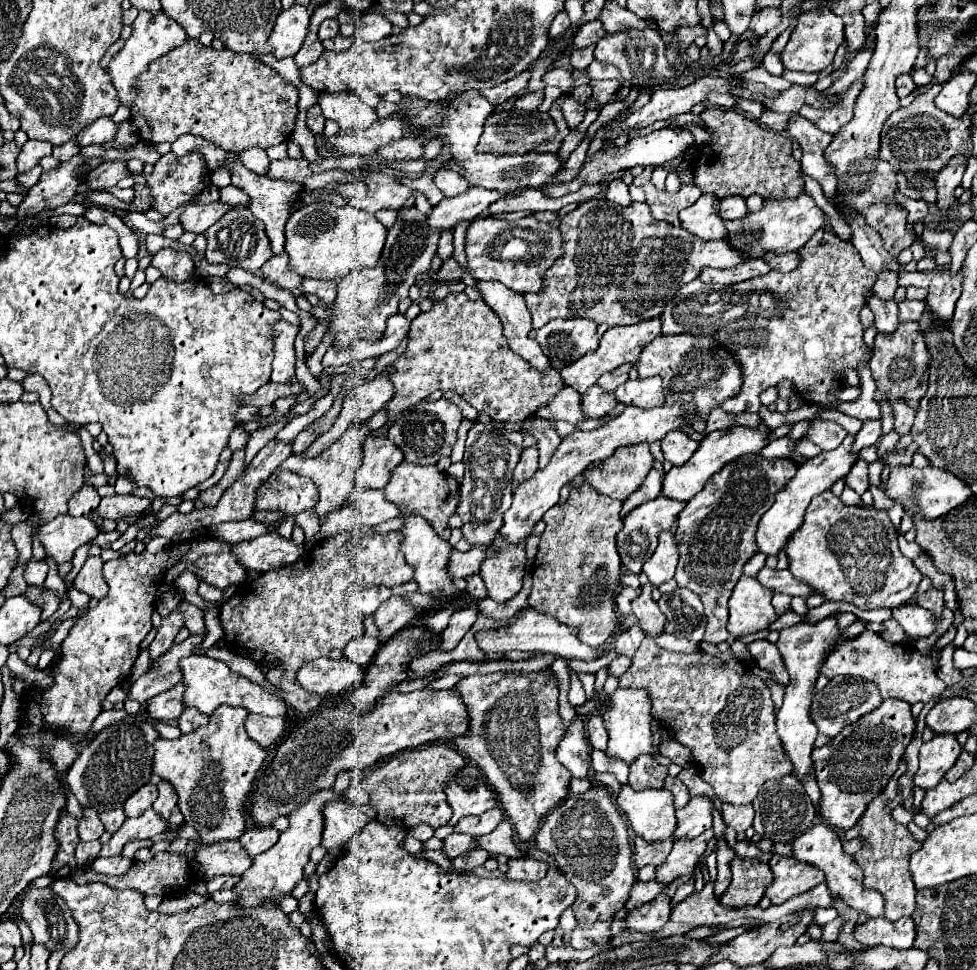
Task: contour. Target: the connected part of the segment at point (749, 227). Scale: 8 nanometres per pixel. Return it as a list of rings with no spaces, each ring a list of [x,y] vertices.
[[[801,194],[797,200],[783,200],[783,202],[765,202],[759,212],[749,212],[747,218],[727,222],[727,238],[735,250],[743,250],[755,258],[763,256],[767,250],[773,252],[789,252],[799,250],[807,244],[807,240],[817,232],[823,230],[827,216],[815,204],[809,194]]]

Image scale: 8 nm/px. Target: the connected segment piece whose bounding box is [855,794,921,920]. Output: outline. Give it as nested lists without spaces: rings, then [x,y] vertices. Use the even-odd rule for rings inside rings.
[[[879,794],[867,806],[867,810],[863,814],[863,826],[861,826],[861,832],[859,832],[859,836],[865,838],[865,844],[855,854],[855,858],[865,872],[863,886],[867,890],[875,890],[883,896],[885,918],[887,920],[899,920],[903,916],[911,916],[913,910],[915,910],[917,888],[915,888],[915,884],[911,880],[911,874],[909,874],[909,858],[915,850],[921,848],[921,842],[911,836],[906,825],[893,822],[891,810],[887,810],[885,804],[887,804],[887,800]]]

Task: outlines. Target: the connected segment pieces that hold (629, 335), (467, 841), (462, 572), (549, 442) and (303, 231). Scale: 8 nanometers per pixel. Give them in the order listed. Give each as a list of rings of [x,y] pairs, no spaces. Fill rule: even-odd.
[[[651,318],[651,320],[643,320],[639,324],[631,324],[631,326],[615,326],[615,328],[609,328],[603,338],[601,338],[601,344],[597,350],[593,352],[587,352],[583,358],[579,358],[577,362],[571,362],[571,366],[565,366],[561,370],[561,376],[565,380],[565,384],[573,386],[577,392],[585,392],[589,386],[593,386],[597,382],[597,378],[605,372],[611,372],[615,370],[617,366],[625,364],[625,362],[637,362],[639,360],[639,354],[641,350],[653,342],[657,336],[661,336],[661,318]]]
[[[453,832],[453,834],[449,834],[449,836],[443,840],[441,852],[443,852],[445,856],[449,856],[449,858],[455,858],[455,856],[459,856],[459,854],[469,852],[469,850],[475,848],[475,846],[477,846],[477,842],[475,842],[471,836],[461,834],[461,832]]]
[[[479,546],[479,548],[471,548],[469,552],[459,552],[457,548],[451,550],[451,558],[447,564],[447,572],[451,578],[465,578],[467,574],[479,572],[479,564],[485,558],[487,550],[491,550],[491,546]]]
[[[535,420],[533,424],[525,424],[525,430],[529,430],[535,438],[537,438],[537,446],[539,446],[539,468],[547,466],[547,462],[551,460],[553,452],[559,448],[559,434],[555,430],[555,426],[549,420]]]
[[[317,202],[291,212],[285,226],[285,252],[289,256],[289,268],[299,276],[341,280],[351,270],[373,268],[383,250],[385,236],[387,228],[373,214],[349,204],[335,206]]]

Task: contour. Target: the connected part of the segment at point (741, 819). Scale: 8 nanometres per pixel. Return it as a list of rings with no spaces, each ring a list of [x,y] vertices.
[[[723,804],[723,820],[737,832],[743,832],[753,826],[753,806],[751,804]]]

